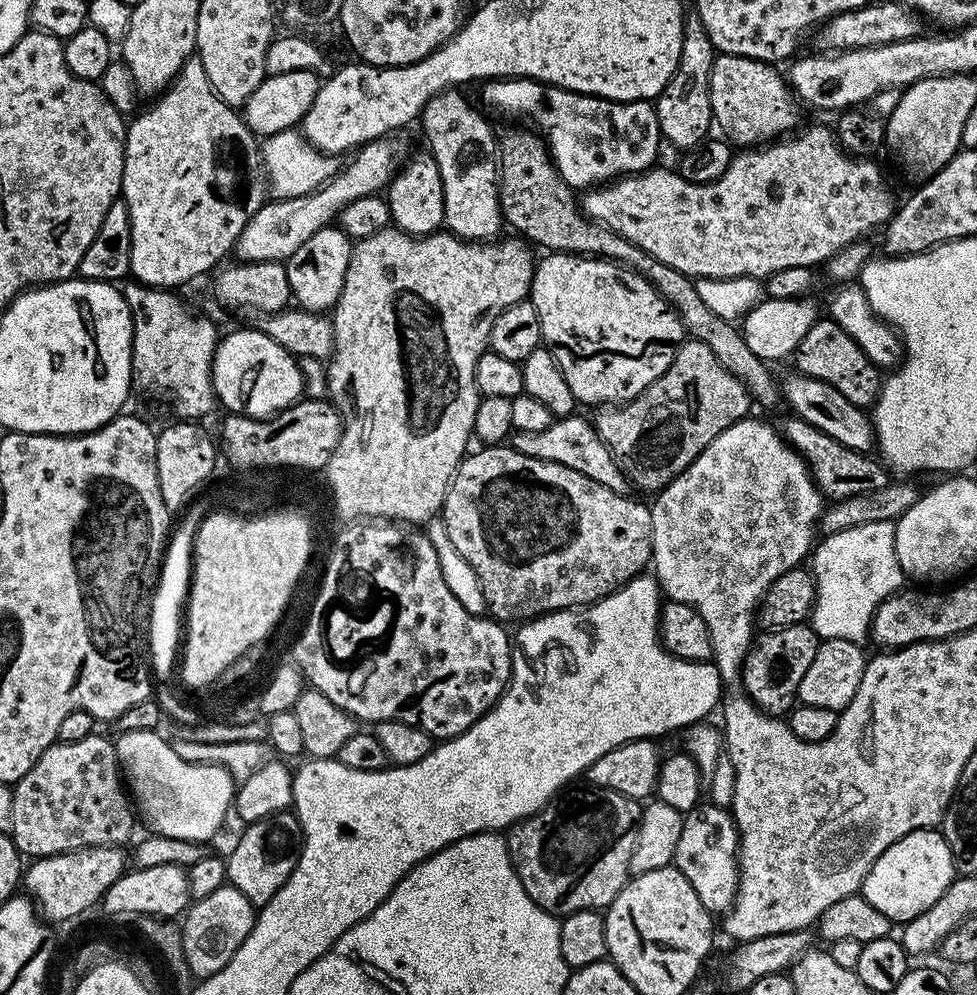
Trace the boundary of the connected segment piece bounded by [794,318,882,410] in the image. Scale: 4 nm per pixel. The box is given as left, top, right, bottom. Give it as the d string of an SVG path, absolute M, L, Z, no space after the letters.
M817 319L816 324L810 326L806 338L802 338L802 342L796 347L795 360L795 371L834 386L834 390L838 390L838 394L854 402L854 406L868 410L876 403L882 383L881 369L870 362L870 358L861 350L858 342L854 342L854 338L850 338L850 334L846 334L846 330L842 330L842 326L838 326L835 320Z

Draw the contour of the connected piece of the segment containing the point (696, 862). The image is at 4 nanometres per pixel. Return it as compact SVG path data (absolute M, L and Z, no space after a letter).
M711 802L697 803L684 816L682 834L678 837L674 867L694 886L698 902L713 914L727 913L734 901L740 881L740 836L729 809Z

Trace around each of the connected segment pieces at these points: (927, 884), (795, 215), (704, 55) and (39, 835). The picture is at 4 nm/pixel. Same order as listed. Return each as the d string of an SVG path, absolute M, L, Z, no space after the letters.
M939 831L911 832L906 834L906 838L898 838L894 846L890 846L877 858L866 874L862 894L866 902L870 902L874 910L882 910L886 918L893 922L907 922L934 906L934 902L942 898L956 875L952 851Z
M831 127L806 128L787 138L780 138L763 146L737 151L733 155L726 174L722 174L722 178L709 184L695 184L682 178L679 171L667 172L666 169L660 168L661 166L653 166L647 172L637 172L635 176L617 178L603 186L596 186L585 191L582 196L582 211L589 220L595 220L596 223L609 228L611 232L617 232L622 238L634 242L646 254L658 258L658 262L666 262L666 266L674 266L674 270L682 270L682 274L693 278L716 280L729 280L739 276L767 278L778 274L778 270L815 269L815 264L823 265L835 252L840 252L846 246L868 238L864 236L870 235L875 228L883 229L896 212L898 200L892 197L892 192L888 189L888 180L884 177L883 170L875 164L875 159L857 158L845 152L836 140L836 133Z
M695 10L684 17L684 41L682 54L676 67L676 73L666 82L666 86L656 97L654 103L660 131L663 139L677 144L677 149L691 148L709 135L708 127L713 127L712 107L710 106L710 70L718 53L710 42L710 34L706 34L706 26L702 26L702 18Z
M99 734L82 738L82 742L52 744L40 755L38 762L34 762L34 766L30 766L26 774L22 774L20 781L11 785L11 789L10 835L16 844L16 849L25 857L53 856L63 852L73 852L79 848L111 844L124 846L132 836L132 827L135 826L137 817L134 815L134 804L130 799L125 777L122 775L116 745L111 739L107 740Z

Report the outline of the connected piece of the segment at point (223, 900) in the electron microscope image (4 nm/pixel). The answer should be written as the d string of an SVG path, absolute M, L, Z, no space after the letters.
M231 886L214 890L214 894L206 894L195 901L182 916L182 947L193 977L218 974L218 970L222 970L226 962L234 958L238 946L246 942L256 924L257 915L257 909L248 901L246 894Z

